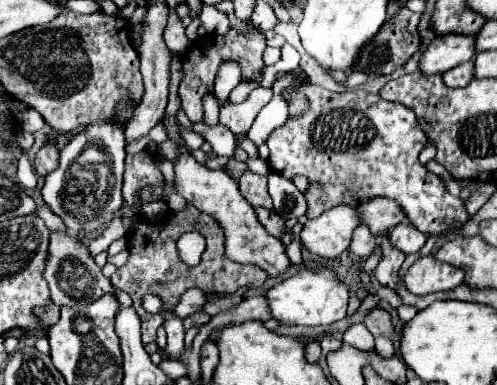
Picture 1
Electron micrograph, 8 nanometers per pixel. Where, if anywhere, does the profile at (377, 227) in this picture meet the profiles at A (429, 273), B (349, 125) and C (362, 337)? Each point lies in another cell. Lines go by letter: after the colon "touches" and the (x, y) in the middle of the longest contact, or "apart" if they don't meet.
A: apart
B: touches (386, 199)
C: apart

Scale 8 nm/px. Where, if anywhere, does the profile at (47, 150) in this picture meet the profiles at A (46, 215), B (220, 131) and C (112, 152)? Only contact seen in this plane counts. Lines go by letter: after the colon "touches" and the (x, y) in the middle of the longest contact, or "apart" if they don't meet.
A: apart
B: apart
C: touches (55, 167)

